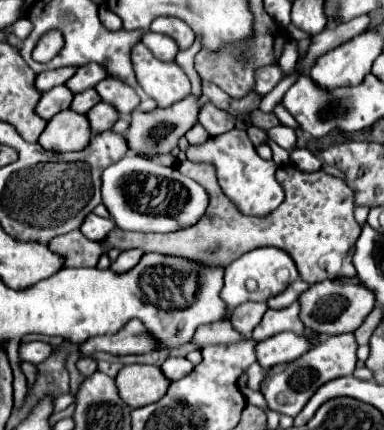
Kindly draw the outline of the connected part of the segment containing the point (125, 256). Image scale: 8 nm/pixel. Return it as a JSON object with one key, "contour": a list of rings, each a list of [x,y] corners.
{"contour":[[[128,249],[128,251],[122,251],[122,253],[118,255],[118,259],[110,265],[110,269],[116,271],[116,273],[126,273],[128,269],[132,269],[132,267],[140,261],[140,257],[142,257],[140,249]]]}

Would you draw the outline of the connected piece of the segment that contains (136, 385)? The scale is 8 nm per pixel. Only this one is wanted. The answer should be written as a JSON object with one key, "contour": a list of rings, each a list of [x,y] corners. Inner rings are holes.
{"contour":[[[126,365],[120,369],[116,383],[122,401],[132,409],[162,399],[170,387],[170,379],[156,365]]]}

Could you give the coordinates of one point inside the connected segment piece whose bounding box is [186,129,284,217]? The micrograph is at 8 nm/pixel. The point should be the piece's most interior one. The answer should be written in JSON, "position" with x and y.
{"position":[248,180]}

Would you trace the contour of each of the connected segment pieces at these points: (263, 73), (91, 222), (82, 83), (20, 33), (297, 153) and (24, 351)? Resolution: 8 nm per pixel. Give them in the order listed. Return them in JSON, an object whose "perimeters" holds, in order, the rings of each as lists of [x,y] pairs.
{"perimeters":[[[[268,65],[268,67],[260,67],[255,73],[256,84],[254,85],[254,93],[258,93],[260,97],[264,97],[266,93],[270,93],[282,79],[284,79],[284,71],[280,69],[280,65]]],[[[90,213],[86,219],[84,219],[84,223],[82,223],[82,233],[88,237],[88,239],[92,239],[92,241],[104,241],[106,239],[106,235],[114,229],[116,225],[114,225],[114,221],[112,219],[104,219],[104,217],[98,217],[98,215],[94,215],[94,213]]],[[[88,63],[88,65],[78,67],[76,75],[68,81],[68,89],[72,89],[74,93],[80,93],[84,89],[92,89],[96,83],[100,83],[106,77],[108,77],[108,73],[106,73],[106,69],[102,65]]],[[[18,19],[14,25],[4,29],[4,33],[12,33],[12,35],[16,35],[22,41],[22,39],[26,39],[32,33],[32,21],[30,19]]],[[[294,149],[290,151],[290,163],[296,165],[300,171],[320,171],[322,161],[308,149]]],[[[32,341],[32,343],[22,343],[18,353],[20,353],[20,361],[28,361],[38,365],[40,361],[44,361],[48,357],[48,353],[52,351],[50,345],[42,343],[42,341]]]]}

